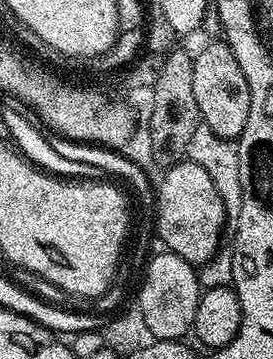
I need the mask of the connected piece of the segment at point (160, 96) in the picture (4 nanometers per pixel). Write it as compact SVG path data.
M179 49L167 52L160 64L159 74L151 85L153 108L149 116L149 142L154 158L163 166L180 161L188 153L193 133L202 121L193 93L193 56Z

